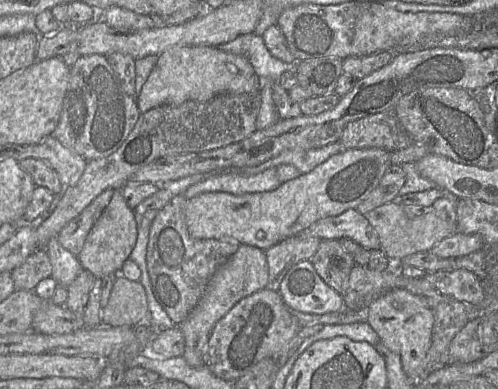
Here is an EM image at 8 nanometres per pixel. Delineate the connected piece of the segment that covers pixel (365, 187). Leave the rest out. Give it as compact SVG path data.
M381 148L343 149L316 166L312 171L281 183L273 190L245 195L224 192L199 194L187 202L186 225L195 239L235 240L239 244L255 246L265 251L283 240L295 236L319 219L337 216L356 207L378 186L391 165L391 152Z

